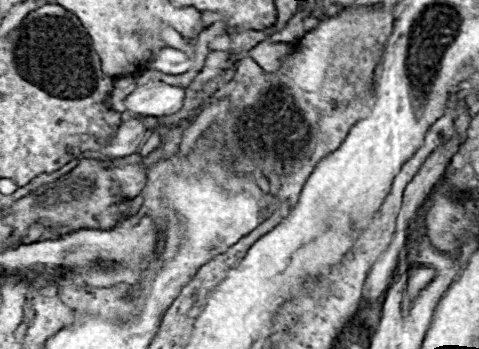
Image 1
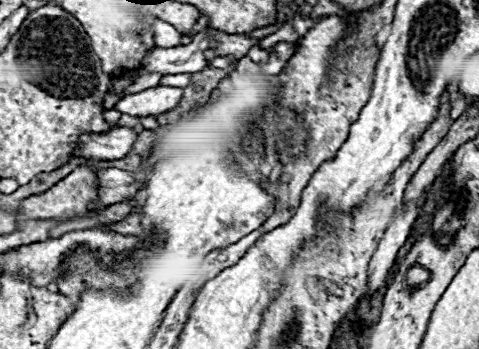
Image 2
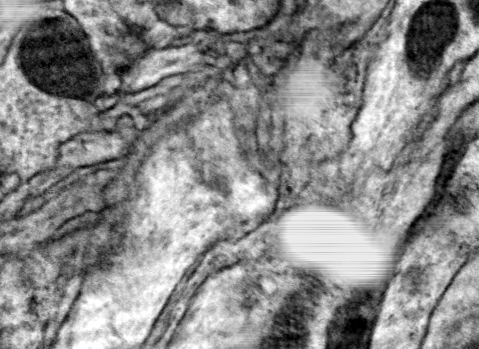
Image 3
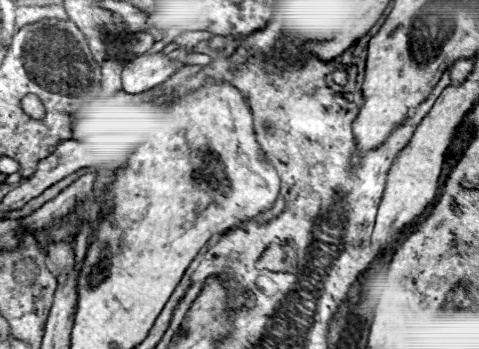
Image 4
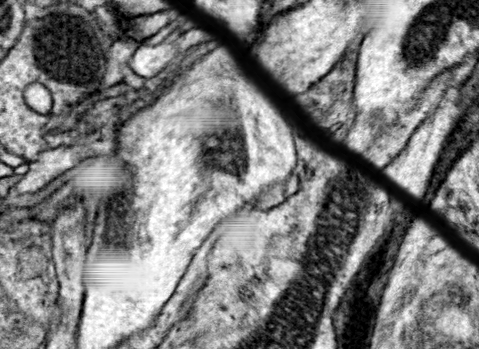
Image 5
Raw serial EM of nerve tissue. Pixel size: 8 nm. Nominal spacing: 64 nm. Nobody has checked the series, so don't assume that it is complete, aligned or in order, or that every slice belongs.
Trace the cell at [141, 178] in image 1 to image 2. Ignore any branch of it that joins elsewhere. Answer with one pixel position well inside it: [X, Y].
[114, 186]

